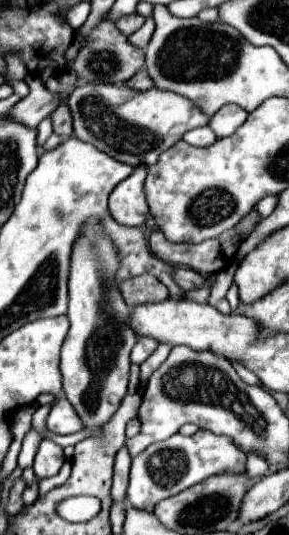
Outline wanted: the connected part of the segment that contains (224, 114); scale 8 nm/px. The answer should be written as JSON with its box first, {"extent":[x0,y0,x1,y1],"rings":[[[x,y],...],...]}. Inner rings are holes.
{"extent":[210,104,248,139],"rings":[[[228,104],[210,119],[210,129],[216,133],[218,139],[222,139],[232,135],[246,121],[246,117],[248,117],[246,111],[240,111],[237,105]]]}

